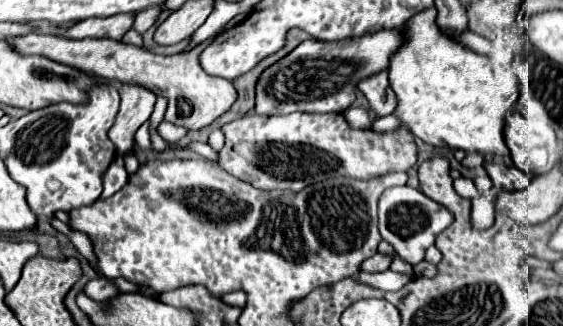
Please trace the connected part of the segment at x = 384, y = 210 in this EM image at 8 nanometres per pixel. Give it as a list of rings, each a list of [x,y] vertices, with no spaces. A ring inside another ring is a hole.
[[[409,185],[391,187],[379,199],[379,233],[383,241],[391,243],[397,255],[411,265],[417,265],[423,261],[427,247],[435,243],[435,237],[443,229],[447,229],[453,223],[453,219],[455,217],[447,207],[423,195],[421,189],[413,189]]]

